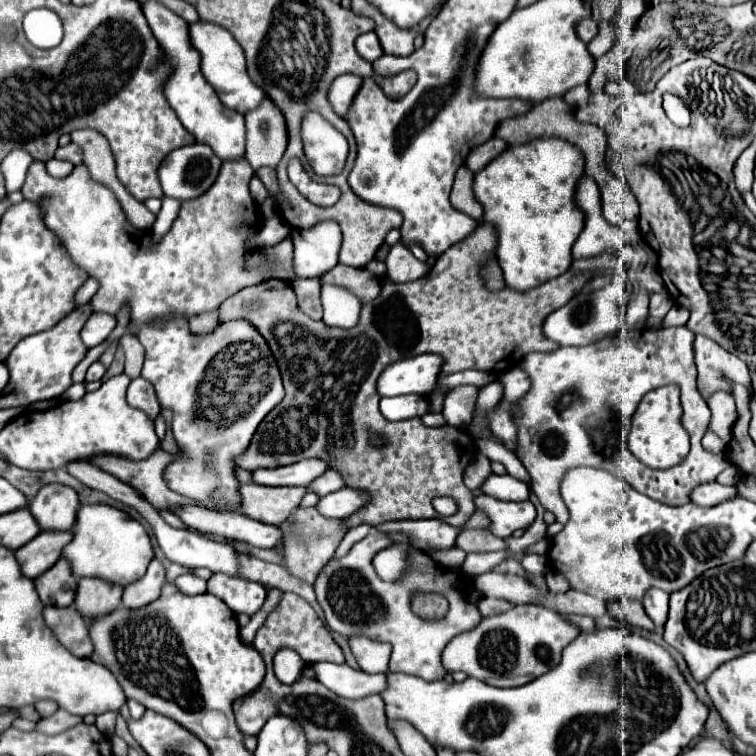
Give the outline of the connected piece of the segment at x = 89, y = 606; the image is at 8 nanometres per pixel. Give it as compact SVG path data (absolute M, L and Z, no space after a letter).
M80 578L74 598L74 608L86 618L94 620L114 612L120 606L122 588L96 578Z

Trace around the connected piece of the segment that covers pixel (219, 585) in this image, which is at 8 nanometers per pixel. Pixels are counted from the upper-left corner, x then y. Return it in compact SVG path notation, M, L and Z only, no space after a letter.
M222 572L212 574L208 580L208 592L224 600L232 612L248 616L254 616L266 600L266 590L262 584Z

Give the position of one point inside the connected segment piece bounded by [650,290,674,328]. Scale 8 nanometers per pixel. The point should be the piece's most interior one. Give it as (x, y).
(660, 303)

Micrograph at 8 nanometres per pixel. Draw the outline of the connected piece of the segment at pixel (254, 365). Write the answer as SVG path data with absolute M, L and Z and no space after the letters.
M174 316L164 322L156 320L148 322L146 326L140 328L138 340L146 348L146 362L142 368L142 376L148 382L152 382L160 406L168 410L172 408L174 412L172 432L182 448L180 452L186 456L182 460L172 462L164 470L166 484L178 494L192 496L196 500L222 498L230 504L228 510L238 510L240 496L236 490L238 480L232 474L234 468L232 458L246 450L258 424L284 398L280 370L270 352L268 342L256 330L256 326L244 318L222 322L208 334L192 334L188 328L188 320L184 316Z

